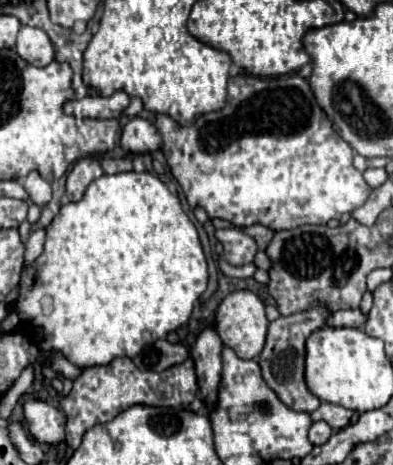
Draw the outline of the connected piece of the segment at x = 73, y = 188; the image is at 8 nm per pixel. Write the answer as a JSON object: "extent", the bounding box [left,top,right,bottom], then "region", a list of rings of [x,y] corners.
{"extent":[67,155,103,201],"region":[[[95,155],[79,159],[73,165],[71,173],[67,175],[67,197],[69,197],[69,201],[81,201],[89,183],[99,179],[101,175],[103,175],[103,169],[99,167],[99,161]]]}

